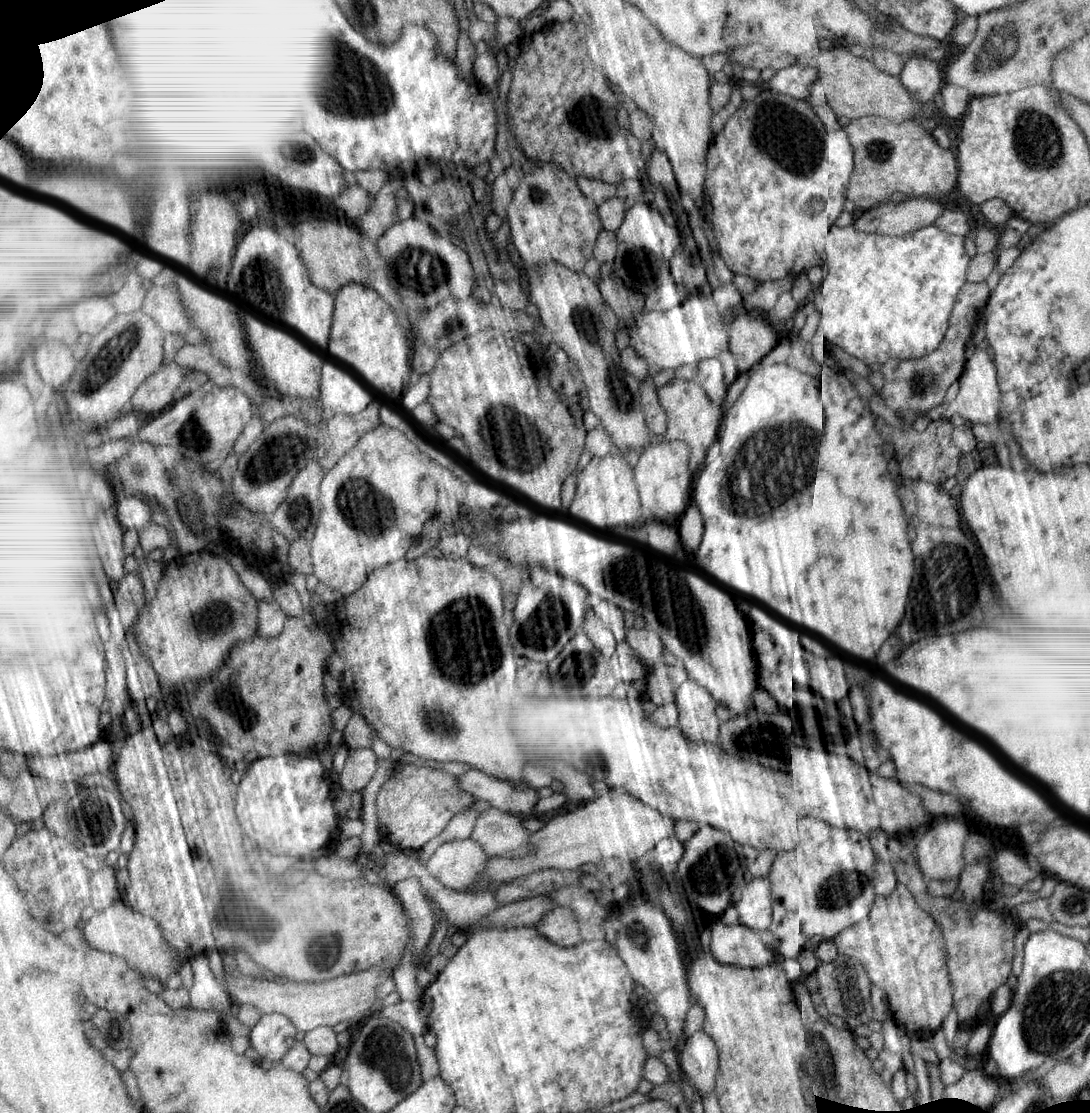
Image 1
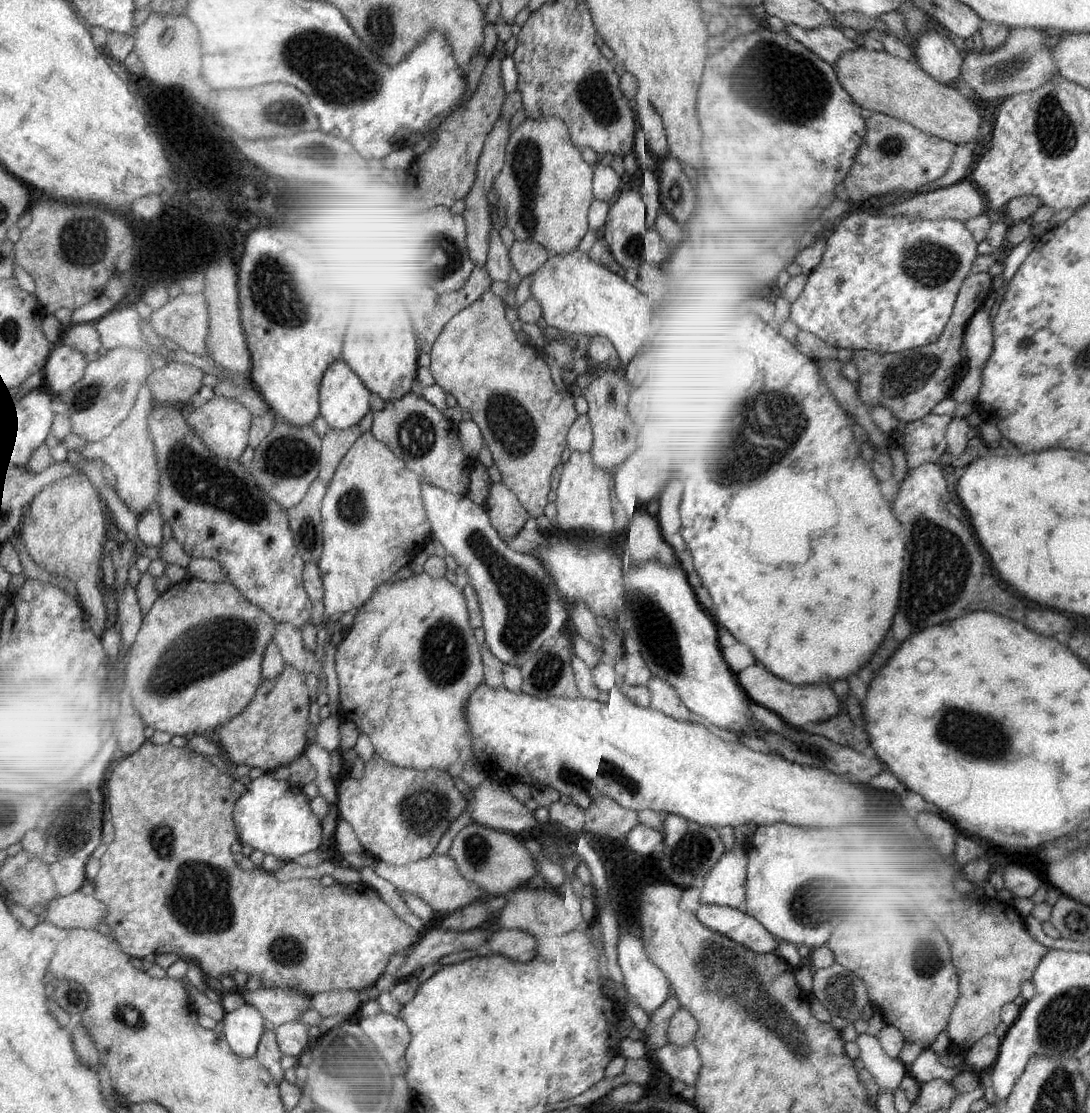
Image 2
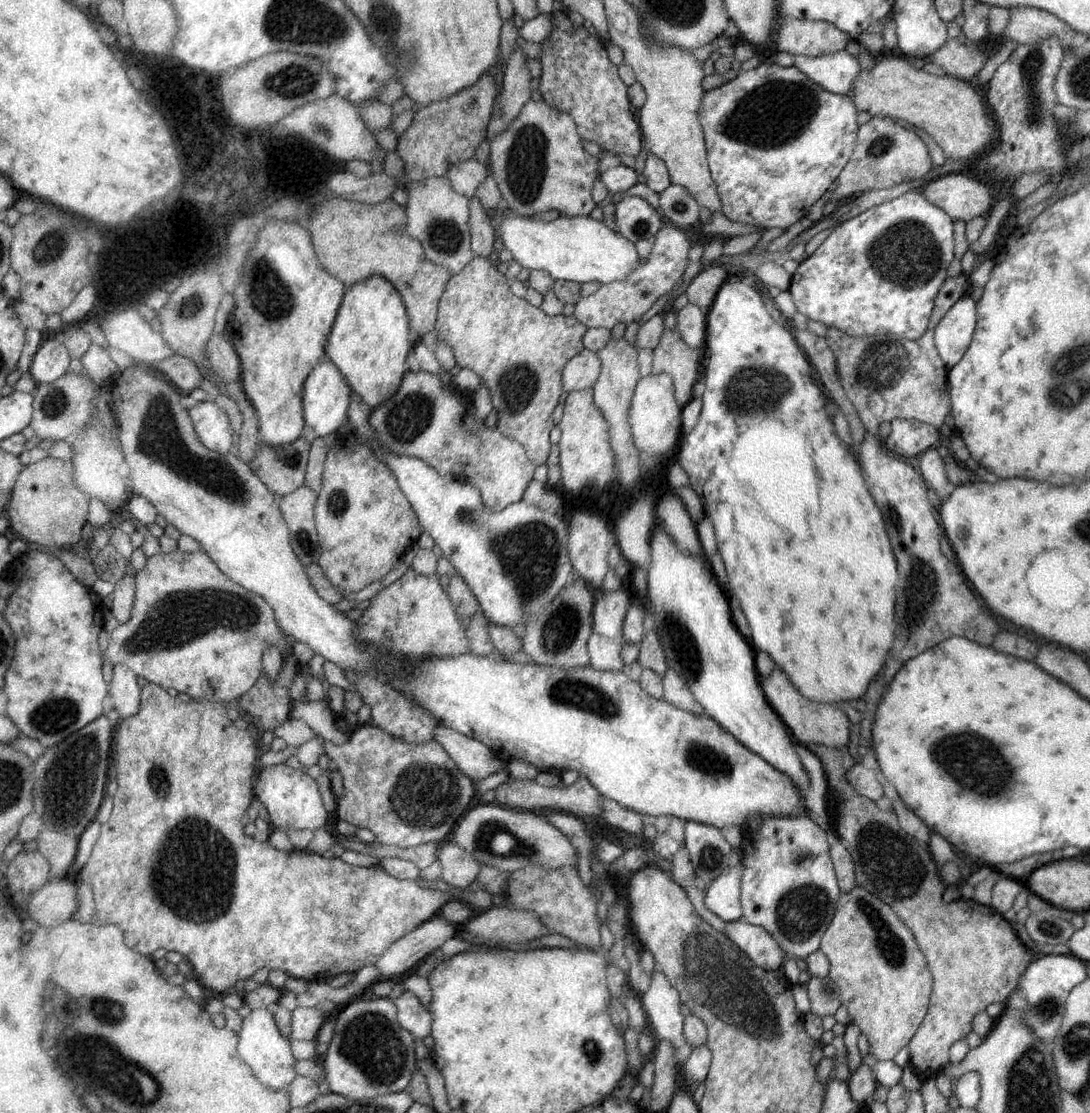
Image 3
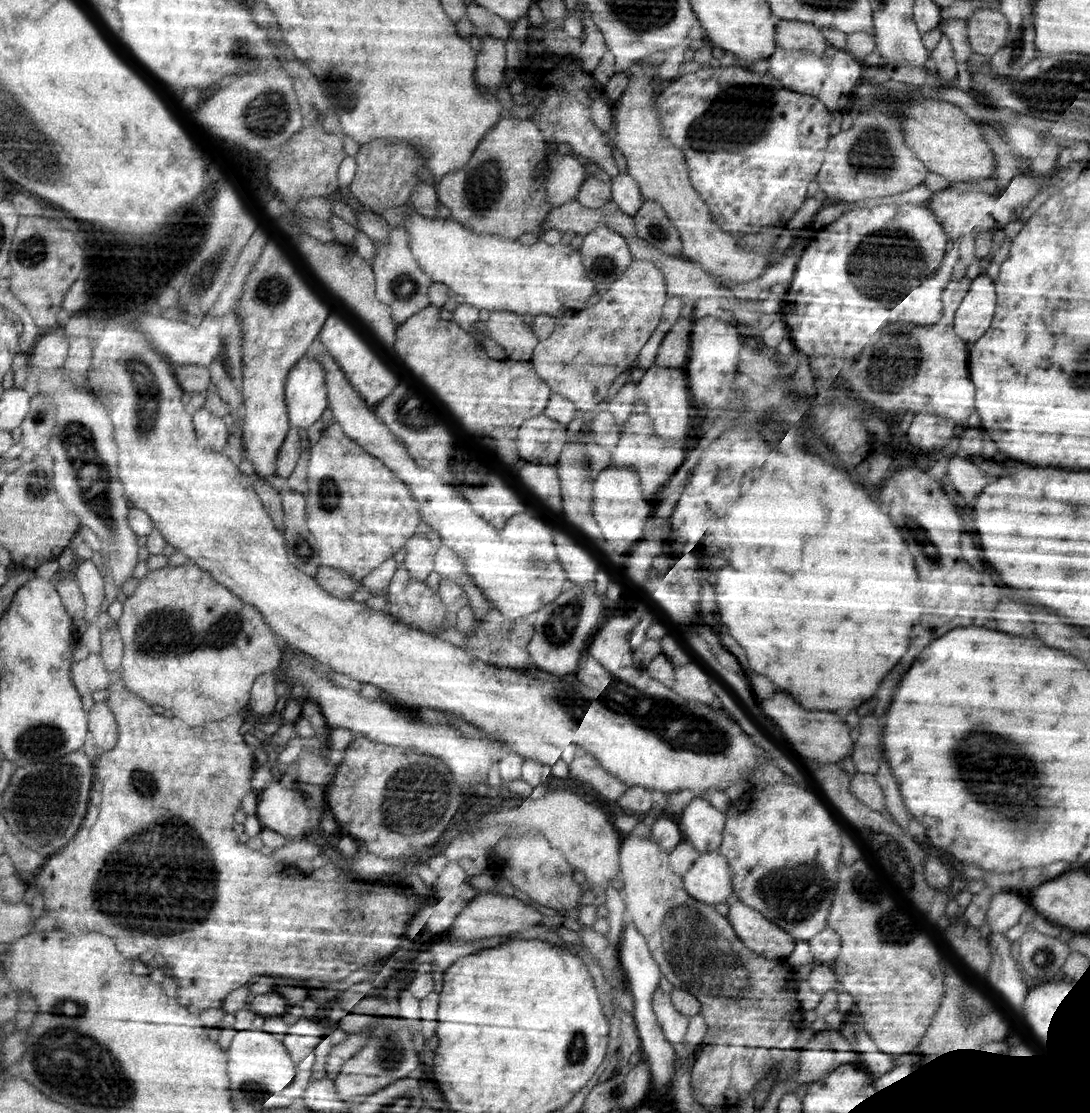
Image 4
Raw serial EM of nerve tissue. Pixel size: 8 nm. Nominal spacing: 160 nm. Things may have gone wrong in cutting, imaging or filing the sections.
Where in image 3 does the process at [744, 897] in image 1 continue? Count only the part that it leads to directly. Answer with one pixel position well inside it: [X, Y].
[724, 898]

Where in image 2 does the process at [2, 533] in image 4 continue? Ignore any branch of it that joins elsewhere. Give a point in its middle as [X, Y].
[67, 528]

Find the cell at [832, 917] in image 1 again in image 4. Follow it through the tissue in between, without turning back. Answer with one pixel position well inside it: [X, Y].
[783, 850]

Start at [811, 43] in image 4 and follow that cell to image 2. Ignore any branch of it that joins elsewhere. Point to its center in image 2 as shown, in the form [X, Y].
[794, 7]

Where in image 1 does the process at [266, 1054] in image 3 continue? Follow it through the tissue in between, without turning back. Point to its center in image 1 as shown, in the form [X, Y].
[274, 1037]

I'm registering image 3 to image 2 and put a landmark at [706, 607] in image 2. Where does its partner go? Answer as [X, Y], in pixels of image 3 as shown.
[722, 572]

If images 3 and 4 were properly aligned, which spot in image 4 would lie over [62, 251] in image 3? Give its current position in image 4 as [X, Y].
[69, 239]

